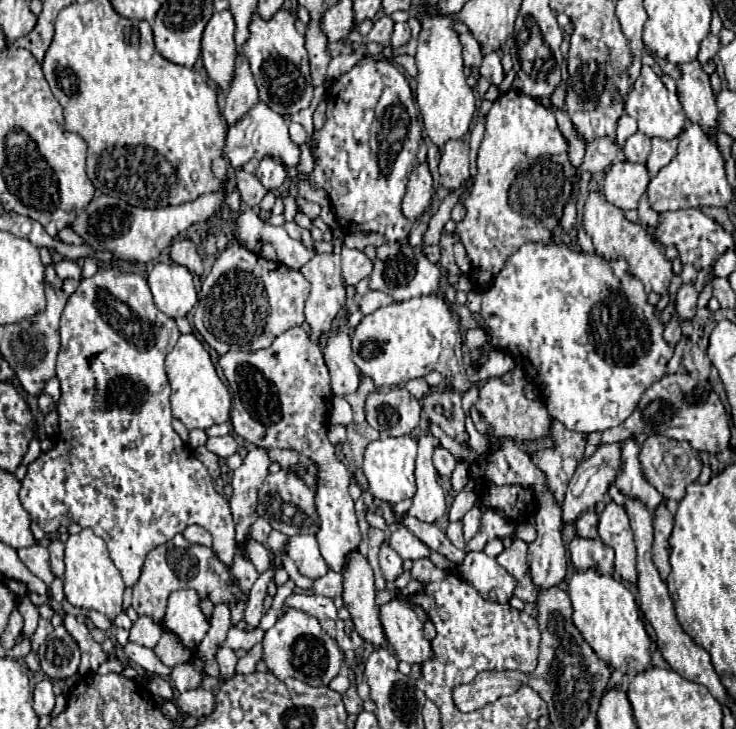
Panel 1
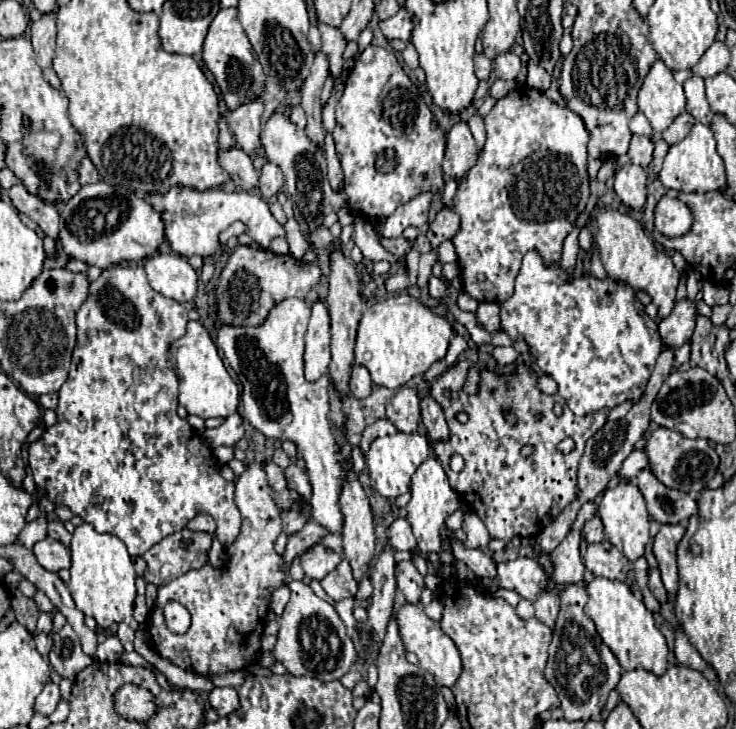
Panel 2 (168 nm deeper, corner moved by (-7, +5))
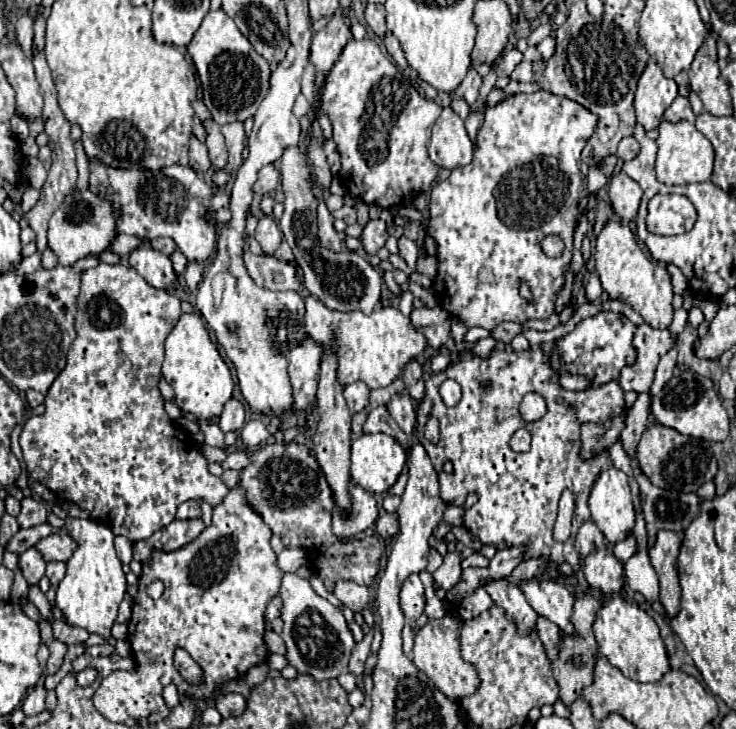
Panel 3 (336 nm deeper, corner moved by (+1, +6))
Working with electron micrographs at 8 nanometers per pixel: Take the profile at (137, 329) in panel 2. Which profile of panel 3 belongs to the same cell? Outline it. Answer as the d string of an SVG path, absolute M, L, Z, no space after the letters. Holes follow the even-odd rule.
M98 263L94 269L84 271L80 295L78 295L78 313L76 313L76 333L78 335L70 345L66 367L62 369L62 373L56 377L56 381L52 383L52 387L46 393L46 401L44 401L46 413L40 415L40 417L30 417L24 423L22 435L20 435L20 447L22 447L22 453L24 453L24 461L26 461L26 469L28 469L30 479L40 481L48 489L52 489L58 497L62 497L66 501L70 499L80 509L88 511L90 519L108 525L114 535L122 535L132 543L148 539L148 537L152 537L154 531L170 525L170 521L174 521L174 515L176 515L176 509L178 509L180 503L189 499L194 499L194 501L202 499L208 505L216 507L224 499L224 495L228 493L224 481L220 477L214 477L208 471L208 461L204 459L204 455L200 451L200 445L194 441L194 437L184 427L178 427L168 417L168 413L164 411L164 399L162 399L160 389L158 389L158 383L160 383L160 377L162 377L160 367L162 367L162 361L164 361L164 339L174 329L180 315L182 315L180 301L174 295L170 295L168 291L160 291L160 289L150 287L130 265L126 267L122 263L118 263L118 265Z

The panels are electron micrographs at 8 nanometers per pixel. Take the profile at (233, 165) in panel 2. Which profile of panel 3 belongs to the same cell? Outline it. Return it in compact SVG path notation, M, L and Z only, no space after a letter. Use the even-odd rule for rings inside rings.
M204 121L208 137L206 137L206 147L208 147L208 157L214 165L214 169L224 169L226 161L228 161L228 153L226 153L226 145L224 145L224 137L220 133L220 127L214 121Z

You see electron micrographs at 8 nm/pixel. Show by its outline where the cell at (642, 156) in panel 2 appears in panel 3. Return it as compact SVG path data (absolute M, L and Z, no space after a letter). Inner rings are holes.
M624 137L618 145L618 151L616 151L616 157L622 159L622 161L632 161L640 151L640 145L634 137Z

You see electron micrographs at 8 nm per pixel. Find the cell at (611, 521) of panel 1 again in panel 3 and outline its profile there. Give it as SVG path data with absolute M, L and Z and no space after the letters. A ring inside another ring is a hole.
M610 467L598 475L590 491L588 507L592 521L612 545L632 535L632 527L636 523L632 493L628 477L616 467Z

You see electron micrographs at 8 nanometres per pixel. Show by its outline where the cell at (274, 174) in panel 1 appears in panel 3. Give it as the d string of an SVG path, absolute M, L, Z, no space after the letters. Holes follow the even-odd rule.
M264 165L260 171L258 171L258 179L254 183L254 193L256 195L268 195L270 191L276 189L278 185L278 179L280 179L280 173L274 165Z

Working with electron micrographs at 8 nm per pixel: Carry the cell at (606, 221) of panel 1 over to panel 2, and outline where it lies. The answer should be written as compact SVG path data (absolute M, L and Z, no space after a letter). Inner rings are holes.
M604 210L598 214L596 222L596 244L608 276L616 282L632 286L634 290L646 292L652 298L652 304L658 306L658 316L666 318L676 304L676 288L680 280L680 272L674 268L672 258L664 250L660 250L652 238L646 236L640 222L632 216L624 216L618 210Z

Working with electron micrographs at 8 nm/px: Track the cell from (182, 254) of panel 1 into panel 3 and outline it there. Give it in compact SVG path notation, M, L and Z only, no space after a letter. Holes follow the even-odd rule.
M188 263L186 271L184 271L184 279L186 279L186 285L192 293L196 293L198 289L198 283L202 281L202 265L200 263Z

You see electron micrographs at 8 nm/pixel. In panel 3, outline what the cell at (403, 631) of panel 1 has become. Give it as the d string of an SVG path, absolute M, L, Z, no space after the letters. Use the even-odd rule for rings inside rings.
M458 613L446 615L442 619L428 619L426 625L414 629L414 665L418 671L426 673L428 679L450 699L464 699L474 693L478 687L478 675L474 665L466 663L460 657L460 643L458 643Z

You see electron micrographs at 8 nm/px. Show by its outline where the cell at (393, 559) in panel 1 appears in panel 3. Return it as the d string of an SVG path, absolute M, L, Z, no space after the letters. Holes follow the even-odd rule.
M414 573L402 583L402 589L400 589L400 607L404 617L408 621L416 621L424 611L424 603L426 603L424 585L420 577Z

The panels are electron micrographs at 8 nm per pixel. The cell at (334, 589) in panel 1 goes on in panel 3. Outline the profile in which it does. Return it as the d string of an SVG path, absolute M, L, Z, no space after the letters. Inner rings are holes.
M336 581L334 583L334 591L332 591L346 607L350 607L352 611L362 611L364 607L368 607L368 587L358 585L354 581Z

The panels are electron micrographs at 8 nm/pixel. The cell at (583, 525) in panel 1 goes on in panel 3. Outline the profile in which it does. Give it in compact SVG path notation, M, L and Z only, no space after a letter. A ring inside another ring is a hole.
M586 521L586 523L580 527L578 535L576 535L576 549L580 551L582 557L586 557L586 555L594 553L594 551L596 551L598 547L602 547L602 545L606 545L604 535L602 535L600 529L594 525L594 521Z

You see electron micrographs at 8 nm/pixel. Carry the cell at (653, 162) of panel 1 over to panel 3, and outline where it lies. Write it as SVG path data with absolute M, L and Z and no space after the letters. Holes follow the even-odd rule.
M676 97L674 103L664 111L664 121L670 121L670 123L678 123L678 121L690 121L694 123L696 115L692 113L692 107L690 107L690 101L686 97Z

